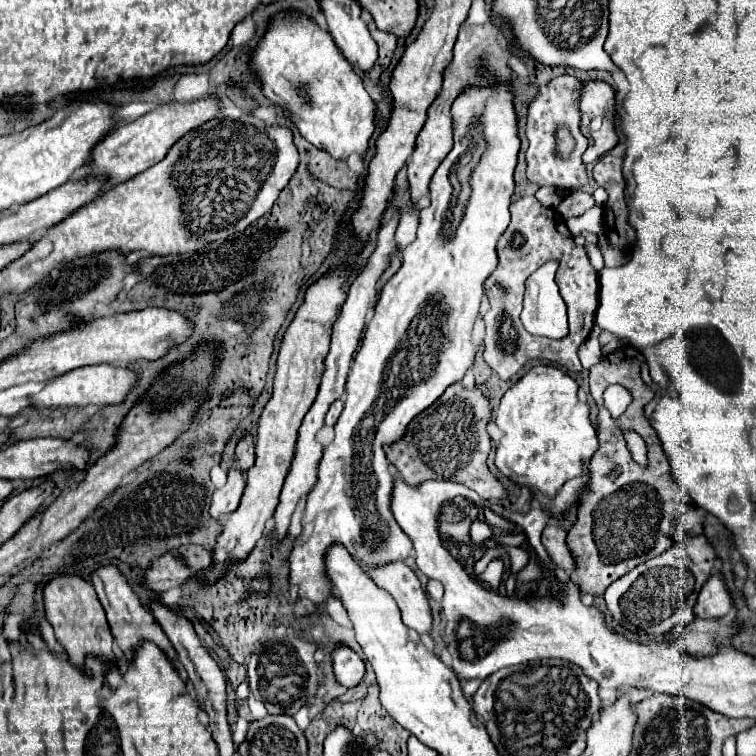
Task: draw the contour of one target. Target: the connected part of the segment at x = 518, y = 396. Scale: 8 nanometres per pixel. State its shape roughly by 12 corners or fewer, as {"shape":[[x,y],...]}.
{"shape":[[534,365],[504,395],[496,467],[550,517],[598,449],[578,383]]}

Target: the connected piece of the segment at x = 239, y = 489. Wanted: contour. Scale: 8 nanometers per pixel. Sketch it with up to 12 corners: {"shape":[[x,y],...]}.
{"shape":[[230,467],[226,485],[216,489],[212,517],[224,519],[246,489],[244,471]]}

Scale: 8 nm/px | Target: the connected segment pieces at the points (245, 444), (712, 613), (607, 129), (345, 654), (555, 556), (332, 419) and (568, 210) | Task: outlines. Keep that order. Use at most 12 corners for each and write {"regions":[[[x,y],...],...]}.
{"regions":[[[254,433],[238,441],[236,459],[242,469],[254,465]],[[714,573],[698,595],[694,613],[712,619],[732,611],[722,573]],[[586,83],[580,129],[590,139],[584,163],[614,149],[618,101],[612,85]],[[348,645],[334,647],[332,667],[338,683],[356,687],[364,661]],[[562,525],[542,531],[542,545],[550,559],[564,571],[574,569]],[[336,399],[328,413],[326,425],[334,425],[342,413],[342,399]],[[586,191],[562,199],[558,211],[564,219],[582,215],[596,205]]]}

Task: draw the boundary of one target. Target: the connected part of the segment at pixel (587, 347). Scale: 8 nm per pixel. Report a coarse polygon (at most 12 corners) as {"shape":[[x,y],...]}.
{"shape":[[590,337],[580,345],[578,355],[584,369],[602,357],[598,339]]}

